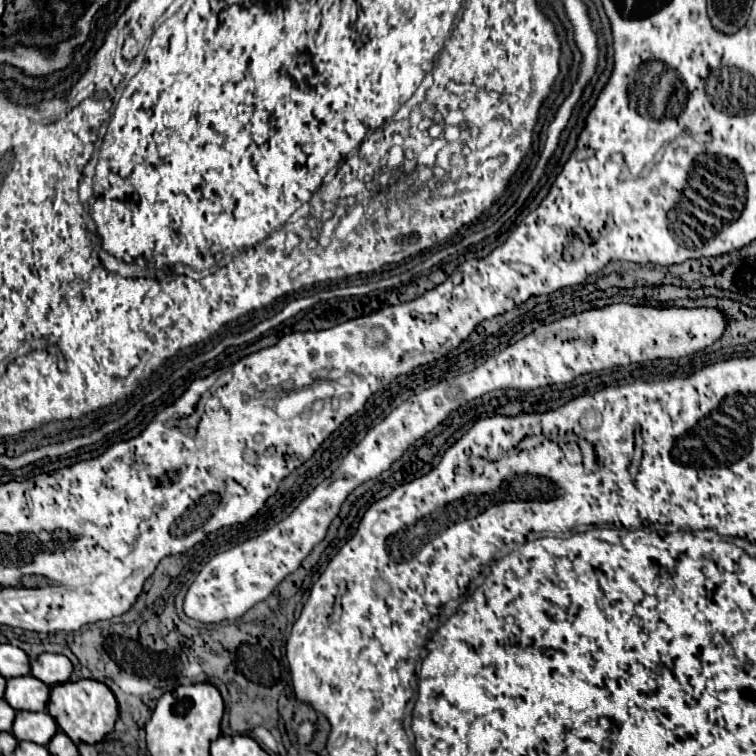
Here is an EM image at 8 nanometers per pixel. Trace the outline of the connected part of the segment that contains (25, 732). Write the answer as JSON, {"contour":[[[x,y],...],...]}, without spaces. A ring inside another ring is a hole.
{"contour":[[[17,712],[11,734],[17,736],[19,742],[29,740],[45,746],[57,734],[57,722],[47,712]]]}

